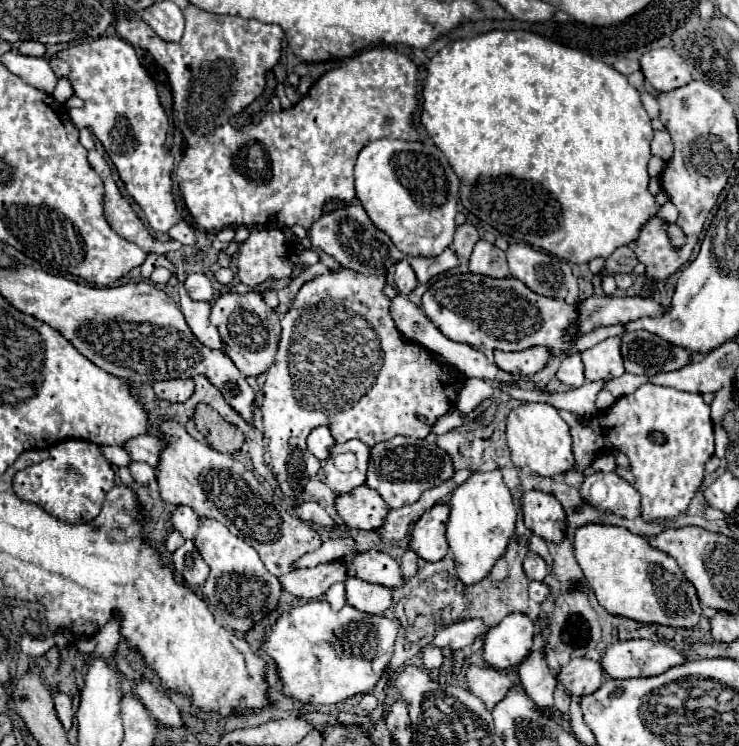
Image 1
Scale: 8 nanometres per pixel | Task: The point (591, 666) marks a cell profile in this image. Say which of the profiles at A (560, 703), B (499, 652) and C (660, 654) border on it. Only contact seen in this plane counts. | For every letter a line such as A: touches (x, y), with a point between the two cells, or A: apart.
A: touches (565, 690)
B: apart
C: touches (603, 668)

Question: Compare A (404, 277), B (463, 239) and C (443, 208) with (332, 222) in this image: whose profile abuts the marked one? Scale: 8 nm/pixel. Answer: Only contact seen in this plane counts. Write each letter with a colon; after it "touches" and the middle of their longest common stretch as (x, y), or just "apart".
A: touches (397, 262)
B: apart
C: touches (381, 229)

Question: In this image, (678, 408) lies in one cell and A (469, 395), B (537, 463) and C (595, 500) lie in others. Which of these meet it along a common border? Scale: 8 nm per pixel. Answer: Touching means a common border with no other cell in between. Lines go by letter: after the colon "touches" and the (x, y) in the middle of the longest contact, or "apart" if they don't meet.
A: apart
B: touches (570, 433)
C: touches (640, 498)

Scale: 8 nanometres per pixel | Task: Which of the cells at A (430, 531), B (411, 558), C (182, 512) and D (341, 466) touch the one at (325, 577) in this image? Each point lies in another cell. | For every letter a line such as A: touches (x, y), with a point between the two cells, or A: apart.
A: apart
B: apart
C: touches (280, 583)
D: apart

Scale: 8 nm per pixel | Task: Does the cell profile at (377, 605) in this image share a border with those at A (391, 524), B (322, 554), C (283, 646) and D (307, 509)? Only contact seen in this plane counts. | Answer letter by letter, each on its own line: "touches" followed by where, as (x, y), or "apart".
A: apart
B: apart
C: touches (363, 611)
D: apart

